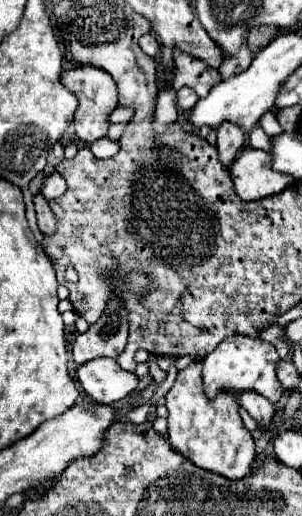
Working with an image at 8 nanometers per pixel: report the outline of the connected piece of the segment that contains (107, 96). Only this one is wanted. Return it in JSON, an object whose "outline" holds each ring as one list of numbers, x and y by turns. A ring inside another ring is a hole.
{"outline":[[77,66,71,70,65,70,61,74,61,84,71,90,77,100,79,106,75,110,75,132,83,142,95,142,103,136,107,136,107,128,109,128,109,116,111,112,118,106,117,86,111,76,107,76,107,72,99,70,99,68,89,68,89,66]]}

